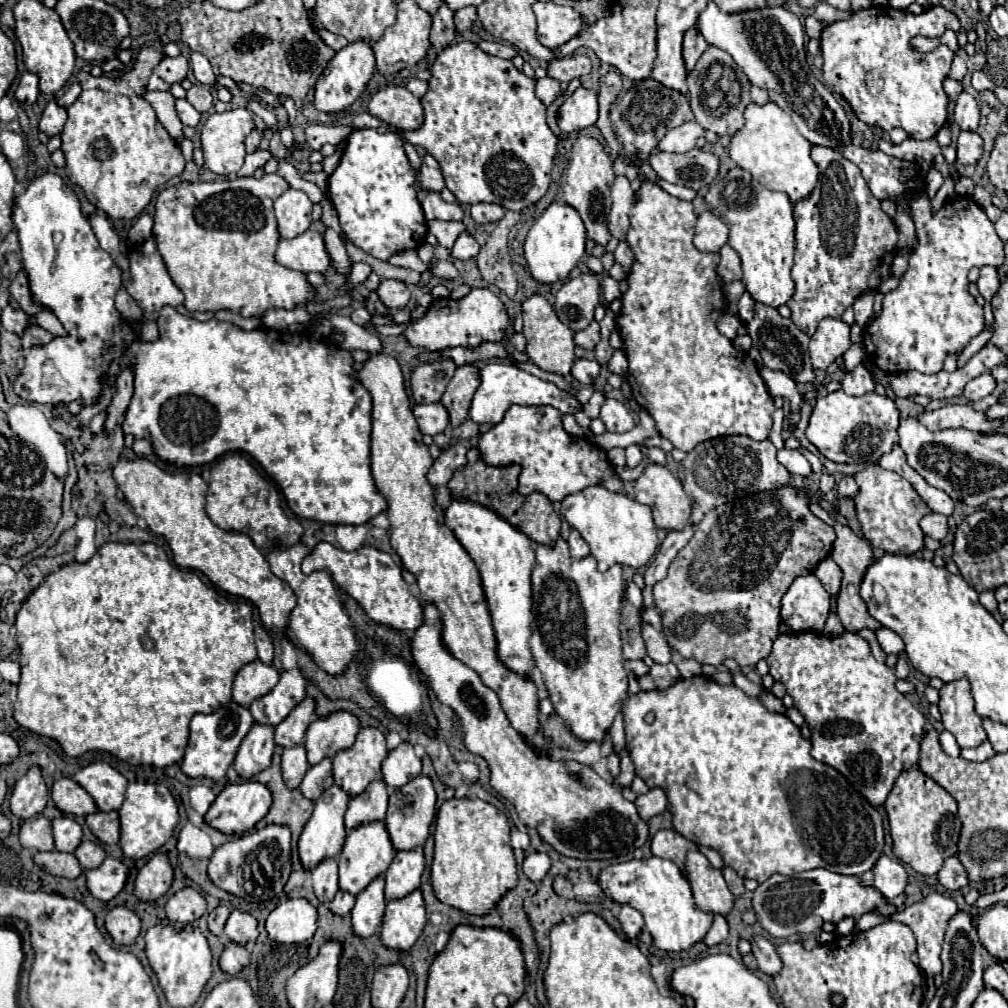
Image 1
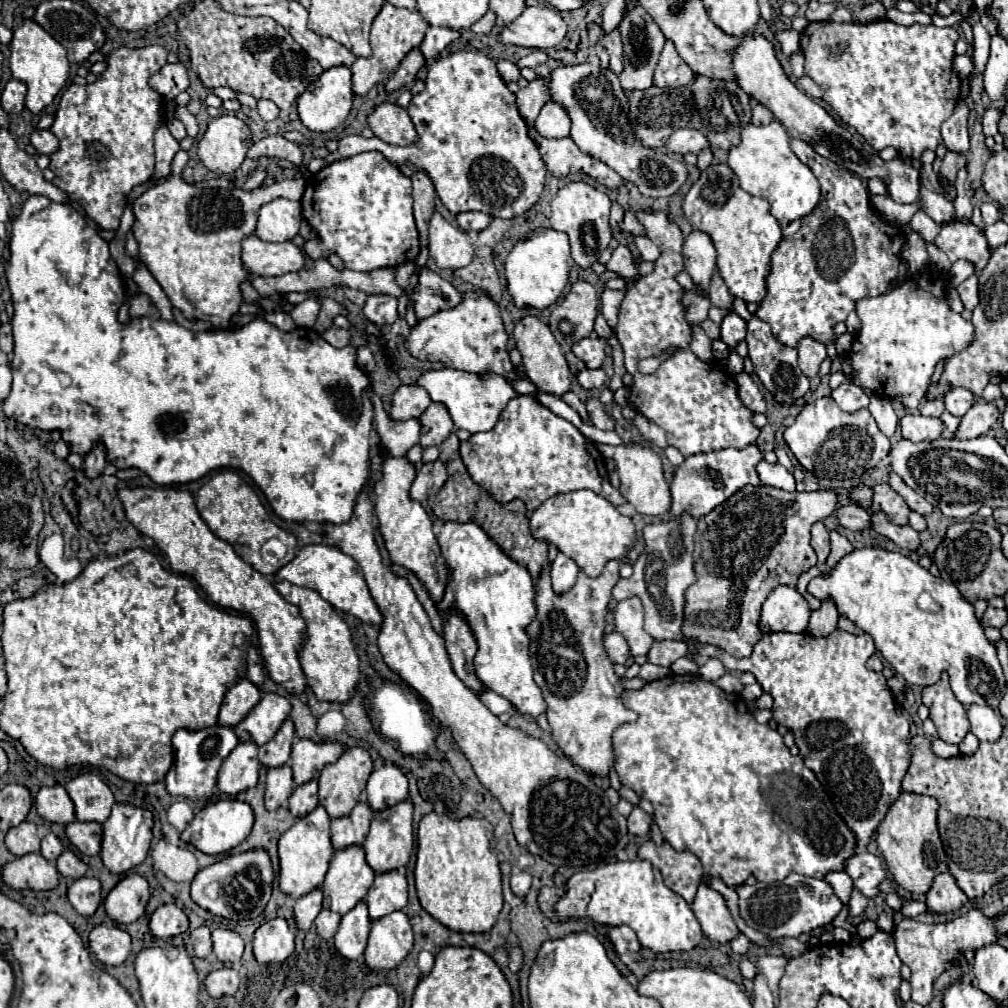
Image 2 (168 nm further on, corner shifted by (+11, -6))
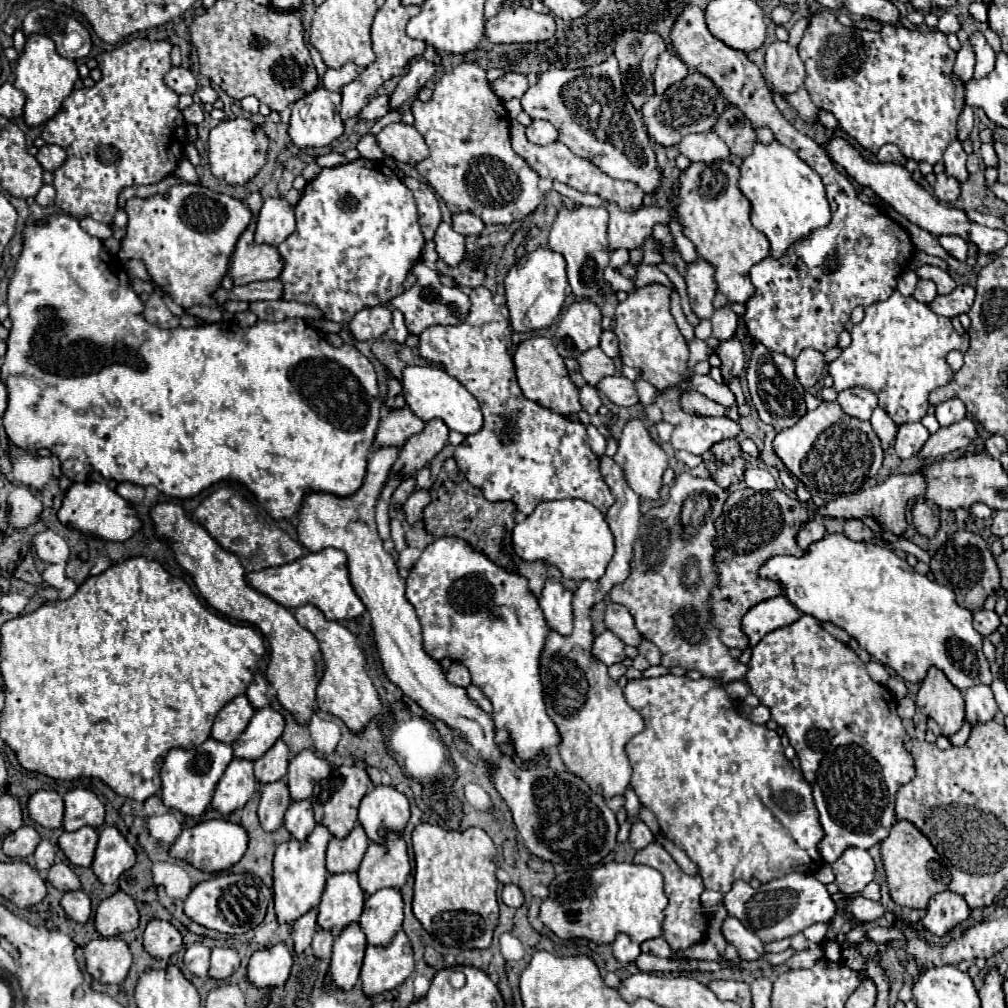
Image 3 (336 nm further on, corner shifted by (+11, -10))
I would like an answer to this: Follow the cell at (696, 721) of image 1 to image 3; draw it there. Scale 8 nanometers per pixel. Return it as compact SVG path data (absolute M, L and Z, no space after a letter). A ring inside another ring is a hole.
M665 675L665 677L657 677L657 679L639 679L639 681L629 681L627 687L623 689L623 693L625 693L625 701L645 719L645 729L639 735L631 737L625 747L631 769L633 769L631 789L637 793L639 801L655 813L665 837L671 839L679 849L683 849L687 853L687 857L699 867L699 873L701 873L707 889L713 889L713 891L719 891L725 895L731 889L733 881L737 881L737 879L749 881L751 877L755 877L761 883L769 883L771 879L779 879L793 871L811 871L821 863L817 845L819 845L819 839L823 839L823 827L819 823L819 811L815 811L811 785L807 783L807 779L803 779L803 773L799 769L793 769L791 761L781 753L783 745L775 731L741 717L733 699L727 695L727 691L723 687L717 687L707 677L701 677L697 681L693 681L689 677L675 677L675 675ZM731 763L739 765L737 773L729 773Z

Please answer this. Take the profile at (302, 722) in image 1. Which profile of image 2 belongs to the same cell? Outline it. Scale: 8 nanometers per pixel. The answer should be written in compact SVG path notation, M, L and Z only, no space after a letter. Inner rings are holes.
M287 719L281 725L281 729L277 731L277 735L273 737L273 741L259 747L259 761L265 767L281 767L281 765L285 765L289 761L289 755L291 755L293 737L295 737L295 729L293 729L293 723Z

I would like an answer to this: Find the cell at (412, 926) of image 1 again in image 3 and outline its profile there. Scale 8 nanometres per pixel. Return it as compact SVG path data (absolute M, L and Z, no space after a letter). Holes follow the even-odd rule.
M399 929L389 945L369 945L361 967L363 991L375 997L401 985L413 973L413 951L405 931Z

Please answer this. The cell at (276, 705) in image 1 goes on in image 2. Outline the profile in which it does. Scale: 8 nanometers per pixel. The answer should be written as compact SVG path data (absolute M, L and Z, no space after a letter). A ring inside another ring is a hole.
M265 693L253 711L235 727L237 739L241 743L253 741L255 745L265 745L283 725L289 711L291 703L285 697L277 693Z

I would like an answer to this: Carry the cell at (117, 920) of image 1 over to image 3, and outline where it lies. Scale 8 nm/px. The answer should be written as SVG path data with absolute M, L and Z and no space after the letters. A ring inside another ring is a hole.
M97 937L85 945L87 971L101 983L121 983L131 967L129 945L119 937Z

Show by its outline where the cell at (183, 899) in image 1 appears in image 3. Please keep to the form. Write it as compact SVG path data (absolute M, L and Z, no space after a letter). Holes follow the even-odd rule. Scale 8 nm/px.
M161 919L149 921L145 929L145 949L157 959L169 959L183 945L181 933L169 923Z

